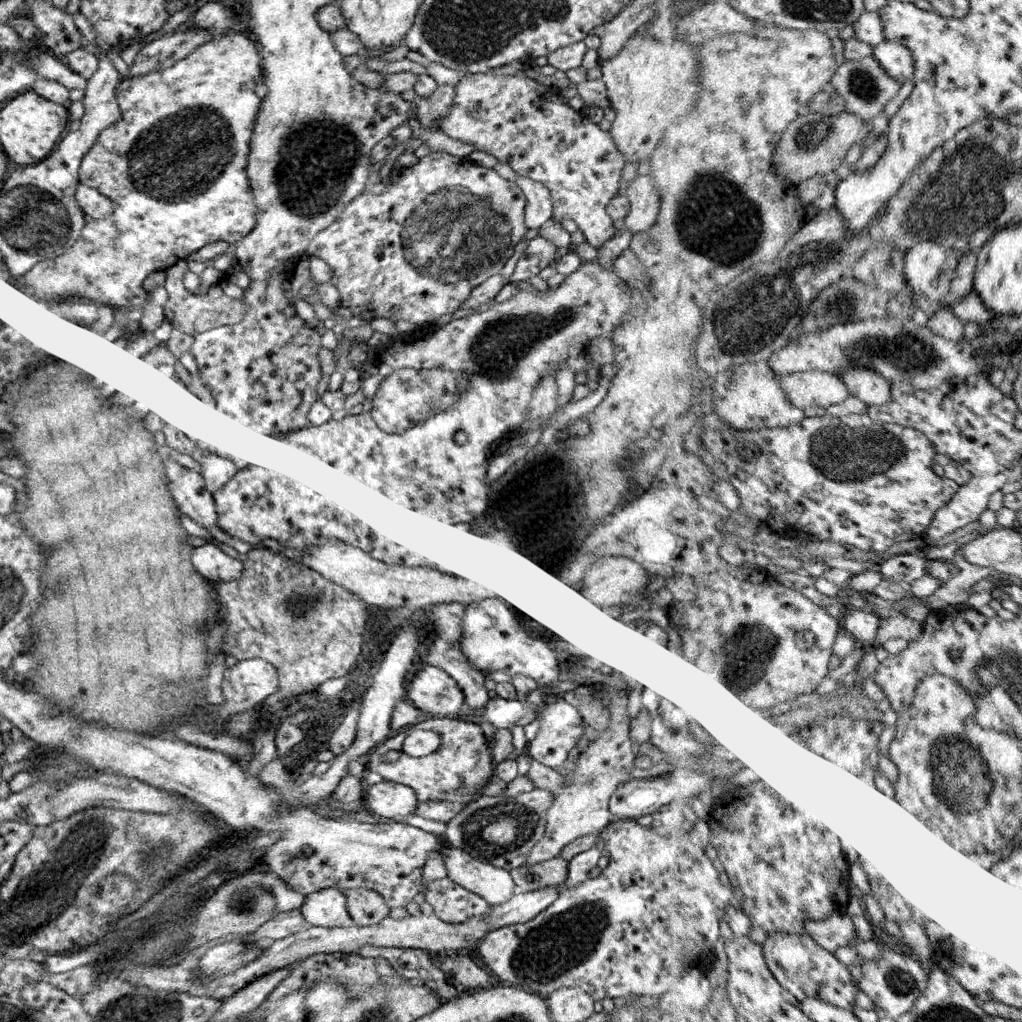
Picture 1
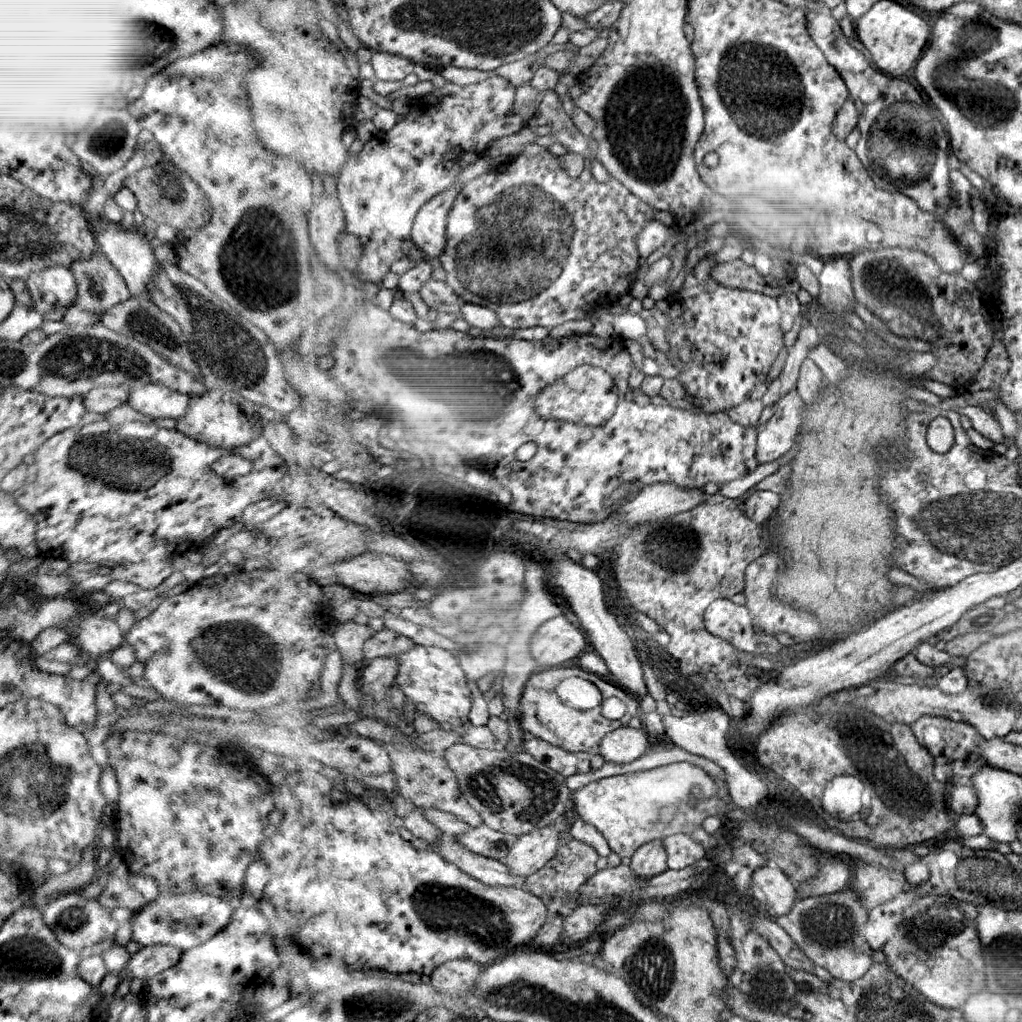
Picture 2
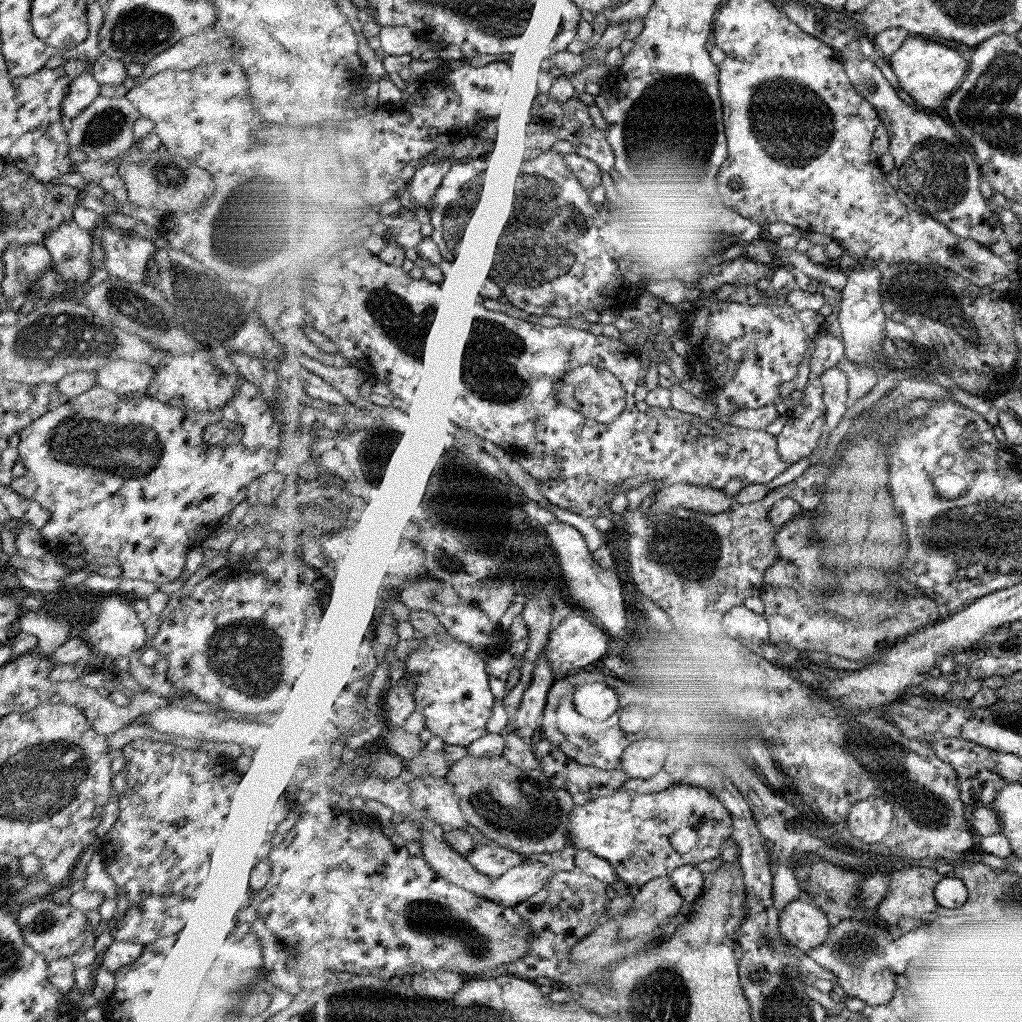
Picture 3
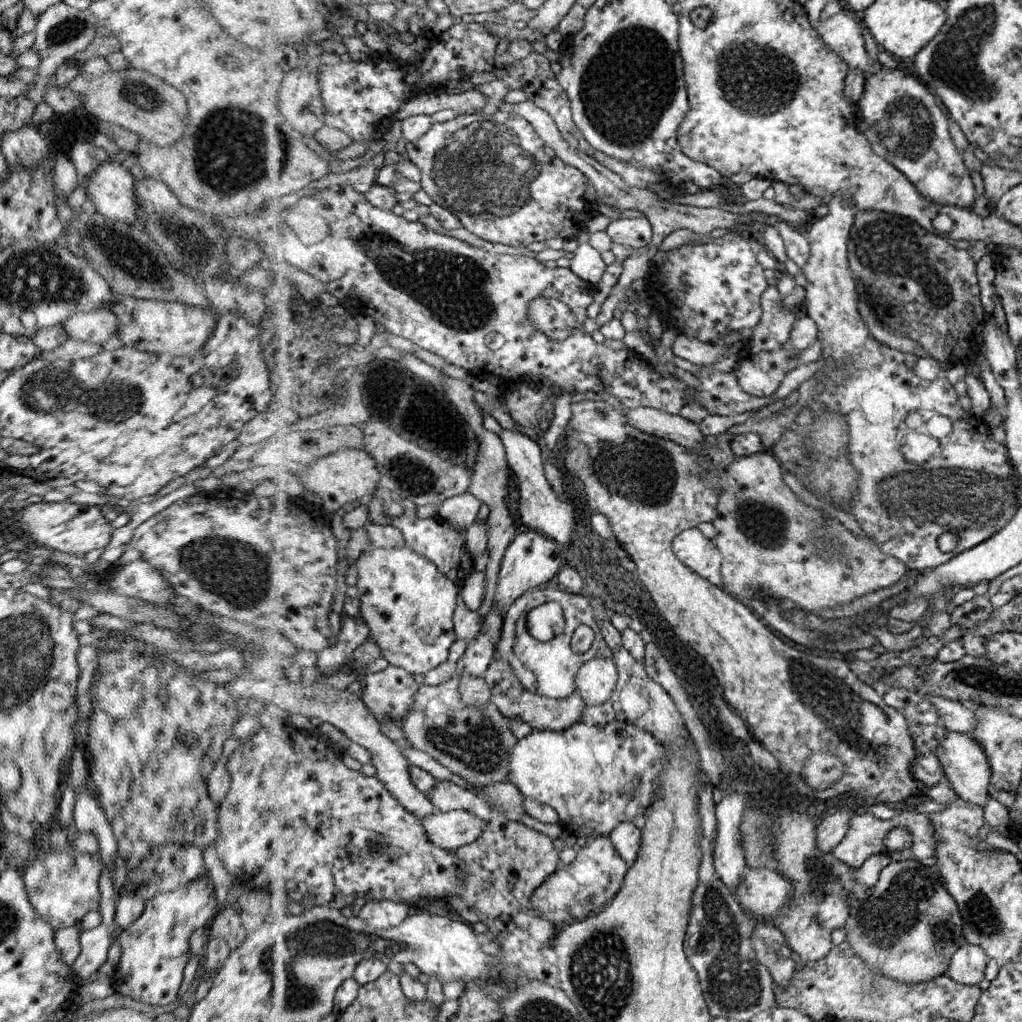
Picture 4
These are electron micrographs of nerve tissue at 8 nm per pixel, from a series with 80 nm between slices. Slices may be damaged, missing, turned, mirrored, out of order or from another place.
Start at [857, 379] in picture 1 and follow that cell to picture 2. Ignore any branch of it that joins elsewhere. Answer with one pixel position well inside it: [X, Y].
[101, 400]

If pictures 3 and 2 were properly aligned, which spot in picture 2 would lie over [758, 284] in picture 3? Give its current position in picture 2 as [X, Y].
[739, 265]

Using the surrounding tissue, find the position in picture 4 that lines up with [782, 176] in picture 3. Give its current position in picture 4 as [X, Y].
[745, 129]

